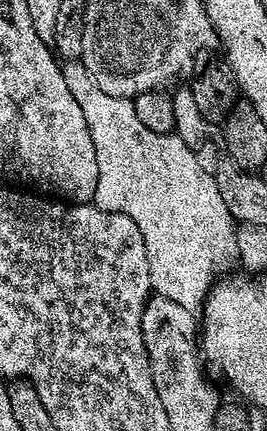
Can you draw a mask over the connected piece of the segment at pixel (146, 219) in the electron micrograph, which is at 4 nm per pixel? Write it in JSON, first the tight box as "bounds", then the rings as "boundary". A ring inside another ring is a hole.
{"bounds":[62,61,239,313],"boundary":[[[80,61],[62,63],[62,72],[64,73],[64,81],[68,81],[68,90],[71,91],[72,97],[76,97],[76,101],[80,105],[80,109],[84,109],[84,121],[88,121],[88,129],[92,133],[92,145],[96,145],[96,165],[98,166],[98,180],[96,181],[96,193],[94,194],[93,206],[99,207],[102,211],[119,211],[128,217],[132,217],[132,221],[136,221],[136,225],[140,229],[140,237],[144,237],[144,249],[148,257],[148,269],[150,270],[150,286],[153,294],[159,295],[167,304],[175,303],[176,305],[184,305],[184,309],[195,313],[201,312],[206,296],[210,294],[211,287],[214,286],[219,277],[225,276],[233,263],[239,262],[238,246],[236,245],[236,237],[238,236],[238,227],[234,222],[232,213],[228,213],[228,205],[224,205],[224,197],[220,197],[220,189],[216,189],[216,181],[213,174],[205,167],[200,160],[197,159],[195,148],[185,143],[179,135],[173,133],[161,135],[160,133],[152,133],[152,129],[148,129],[142,122],[140,117],[136,117],[136,109],[133,102],[120,97],[112,97],[108,93],[104,93],[104,89],[100,89],[96,85],[96,81],[88,73],[88,69]]]}

